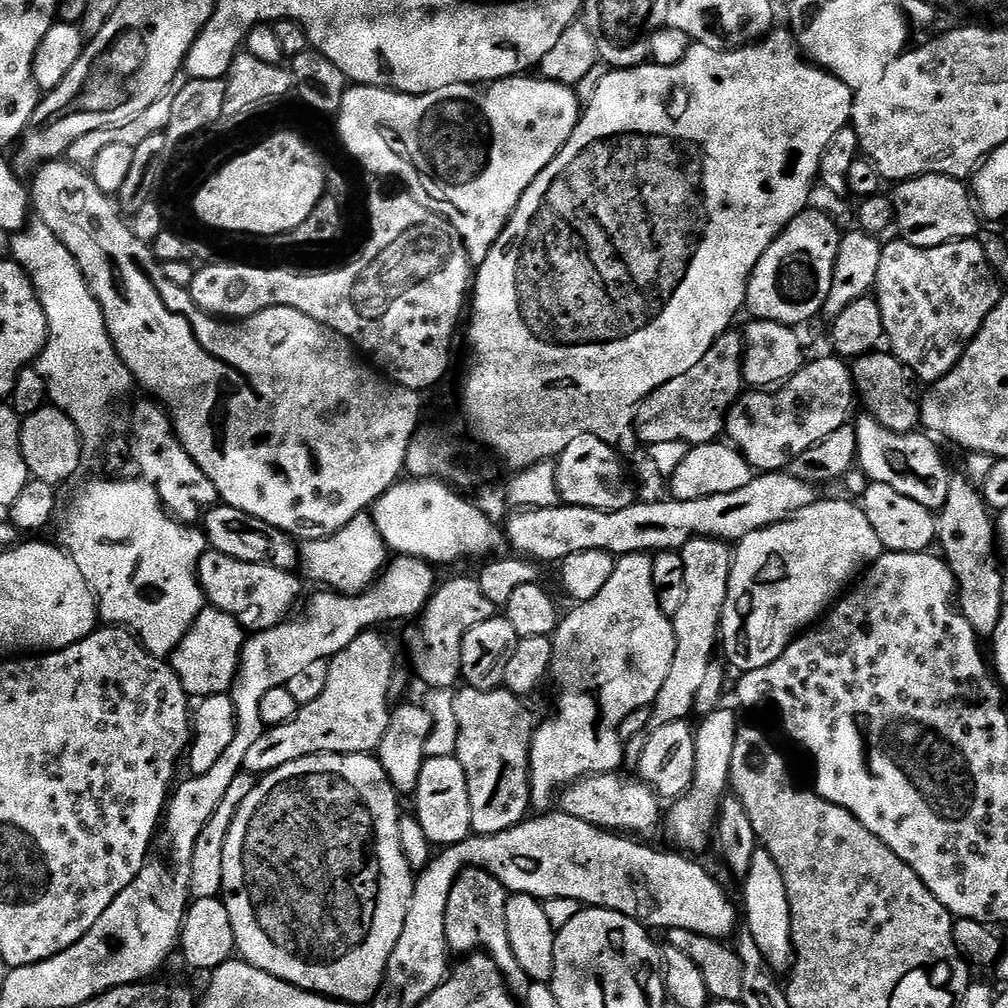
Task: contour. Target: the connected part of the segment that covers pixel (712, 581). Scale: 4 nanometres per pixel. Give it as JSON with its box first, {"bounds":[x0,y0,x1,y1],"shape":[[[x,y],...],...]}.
{"bounds":[650,536,733,728],"shape":[[[696,536],[685,542],[679,549],[682,567],[686,569],[686,599],[678,614],[671,617],[676,645],[674,662],[670,662],[670,674],[658,690],[658,698],[650,705],[650,720],[661,728],[670,722],[688,720],[696,706],[696,695],[706,678],[706,670],[714,662],[720,640],[720,619],[726,606],[726,594],[730,590],[733,549],[723,540],[713,540],[711,536]]]}

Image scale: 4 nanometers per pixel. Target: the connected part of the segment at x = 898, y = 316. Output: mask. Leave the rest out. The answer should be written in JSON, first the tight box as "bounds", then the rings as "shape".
{"bounds":[874,238,1002,386],"shape":[[[893,238],[882,247],[882,262],[878,262],[878,278],[874,289],[874,298],[882,310],[887,347],[893,356],[897,356],[912,371],[917,381],[928,386],[935,384],[950,374],[950,370],[954,370],[978,330],[982,330],[982,322],[986,322],[986,318],[990,318],[990,310],[998,306],[1002,295],[1000,288],[1001,281],[976,238],[955,240],[929,248]]]}

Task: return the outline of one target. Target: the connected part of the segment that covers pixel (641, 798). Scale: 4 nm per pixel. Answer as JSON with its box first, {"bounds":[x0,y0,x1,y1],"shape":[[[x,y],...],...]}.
{"bounds":[559,774,662,834],"shape":[[[620,774],[583,776],[581,780],[575,780],[559,793],[559,811],[587,824],[593,824],[595,828],[615,830],[620,834],[652,832],[662,824],[661,801],[647,784],[633,780],[623,780]]]}

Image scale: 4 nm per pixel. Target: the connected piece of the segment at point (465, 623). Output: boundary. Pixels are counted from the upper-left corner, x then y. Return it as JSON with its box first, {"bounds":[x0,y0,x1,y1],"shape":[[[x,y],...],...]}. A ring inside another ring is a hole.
{"bounds":[408,576,497,689],"shape":[[[456,576],[449,584],[441,583],[428,597],[428,605],[415,617],[416,629],[408,636],[408,656],[416,676],[428,688],[455,689],[461,683],[462,642],[478,622],[497,615],[497,605],[482,594],[479,579]]]}

